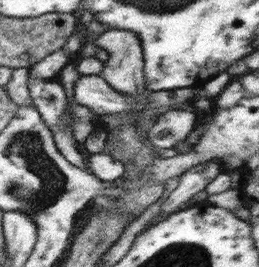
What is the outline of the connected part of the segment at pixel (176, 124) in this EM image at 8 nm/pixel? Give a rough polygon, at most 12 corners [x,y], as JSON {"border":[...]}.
{"border":[[168,110],[147,131],[148,142],[173,148],[190,135],[196,114]]}

